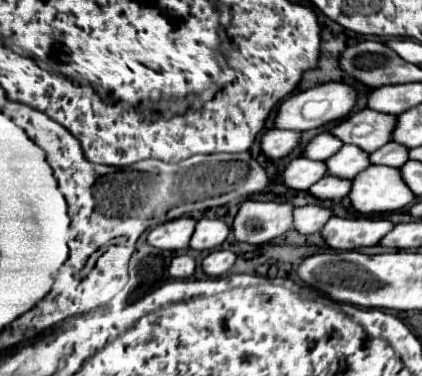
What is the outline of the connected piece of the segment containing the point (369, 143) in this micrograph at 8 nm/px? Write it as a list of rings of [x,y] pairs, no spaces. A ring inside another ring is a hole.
[[[362,109],[350,113],[348,117],[344,117],[344,121],[332,125],[328,133],[340,139],[342,143],[350,143],[366,153],[372,153],[380,149],[380,145],[386,145],[390,141],[394,119],[396,119],[394,115]]]

